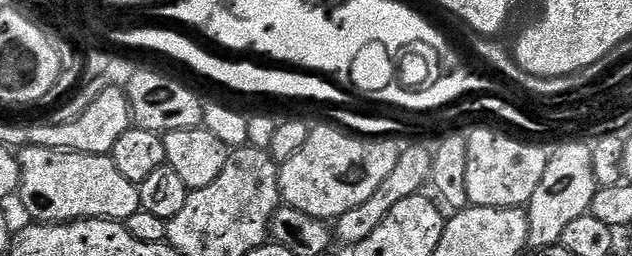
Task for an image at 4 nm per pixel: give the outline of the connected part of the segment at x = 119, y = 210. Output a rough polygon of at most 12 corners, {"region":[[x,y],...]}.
{"region":[[22,147],[18,201],[36,223],[141,209],[110,156]]}

